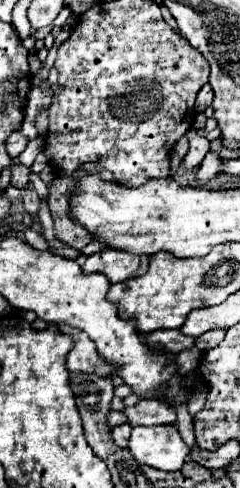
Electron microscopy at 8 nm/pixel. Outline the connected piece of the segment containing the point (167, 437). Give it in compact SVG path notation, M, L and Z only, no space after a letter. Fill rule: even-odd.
M174 425L134 427L128 449L136 461L162 471L178 471L190 453Z

